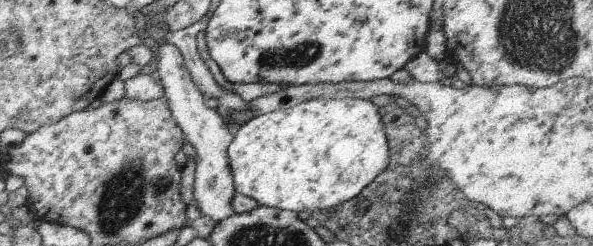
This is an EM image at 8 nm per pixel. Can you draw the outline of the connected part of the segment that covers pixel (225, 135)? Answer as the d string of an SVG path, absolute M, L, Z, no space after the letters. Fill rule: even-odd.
M162 43L157 60L160 83L164 89L163 95L168 101L170 113L172 113L174 121L178 123L184 139L196 150L193 185L196 206L201 215L206 215L212 224L220 223L234 215L232 207L235 195L234 185L232 185L232 173L228 167L228 153L226 153L233 133L227 129L227 124L218 111L206 106L208 97L198 91L196 83L192 81L192 77L185 67L178 47L172 47L172 43L168 43L168 45Z

